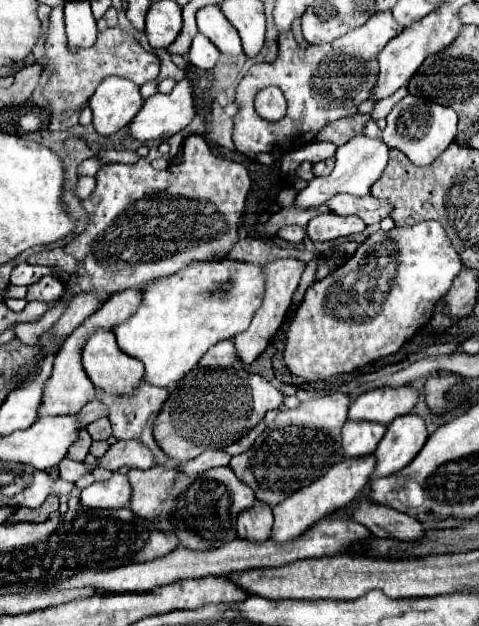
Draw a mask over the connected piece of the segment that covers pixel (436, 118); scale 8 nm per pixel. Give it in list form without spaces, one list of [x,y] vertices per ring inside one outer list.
[[[407,94],[387,116],[387,126],[383,130],[383,140],[389,148],[401,150],[415,166],[431,164],[453,140],[457,134],[457,112],[453,108],[425,102],[417,96]]]

